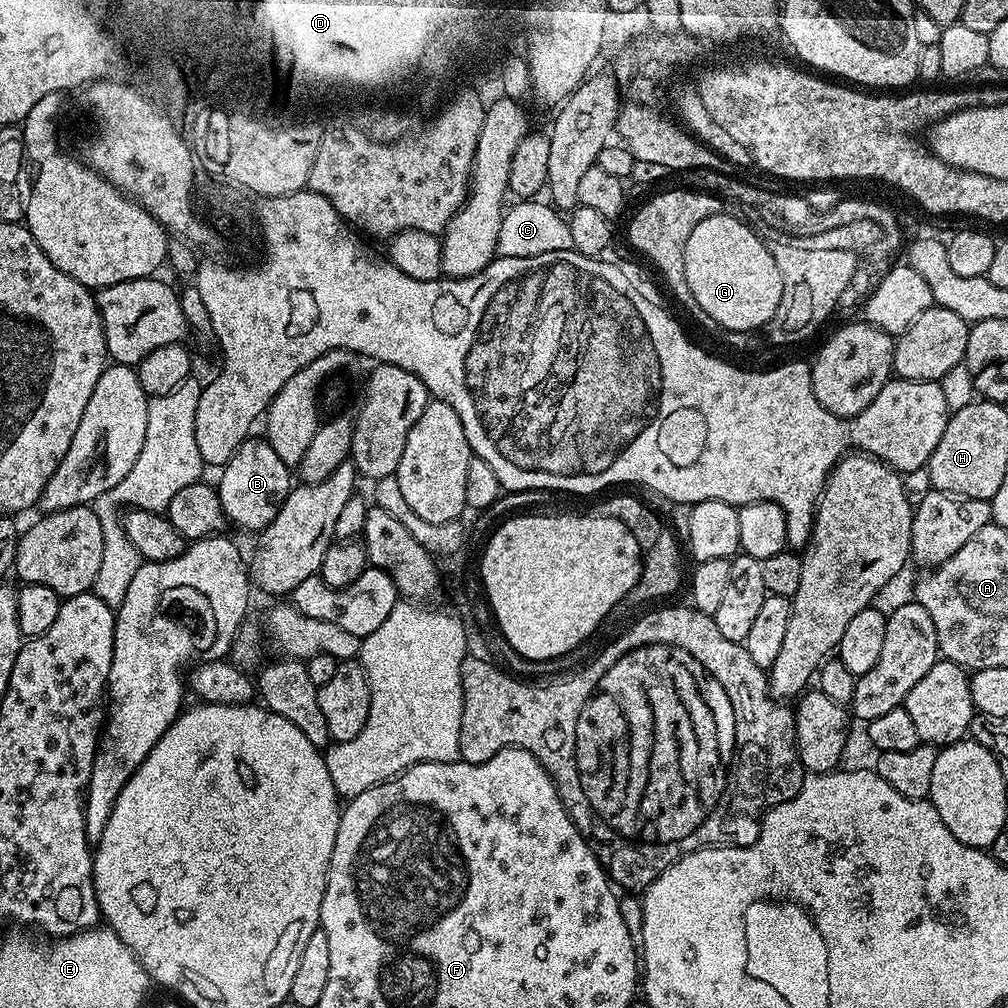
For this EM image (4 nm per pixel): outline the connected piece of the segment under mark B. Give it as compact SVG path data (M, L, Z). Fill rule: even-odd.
M249 438L243 440L238 450L227 457L224 473L220 476L218 491L220 501L224 507L224 515L240 528L249 528L252 534L259 533L278 514L282 502L294 487L289 465L274 454L274 446L268 444L267 439Z

